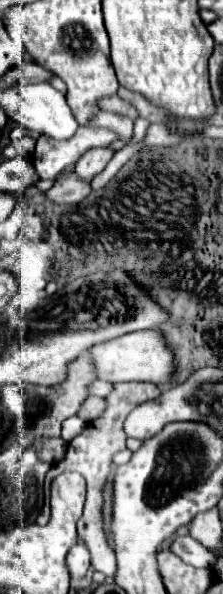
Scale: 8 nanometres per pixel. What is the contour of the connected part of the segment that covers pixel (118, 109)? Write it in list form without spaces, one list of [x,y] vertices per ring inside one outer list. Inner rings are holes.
[[[104,97],[102,101],[98,101],[98,109],[100,111],[110,111],[110,113],[118,113],[118,115],[124,115],[124,117],[130,117],[130,119],[136,119],[138,113],[132,105],[128,105],[126,101],[122,101],[120,97]]]

